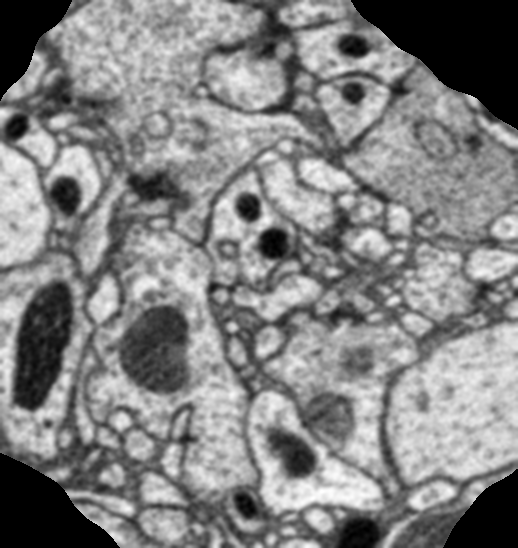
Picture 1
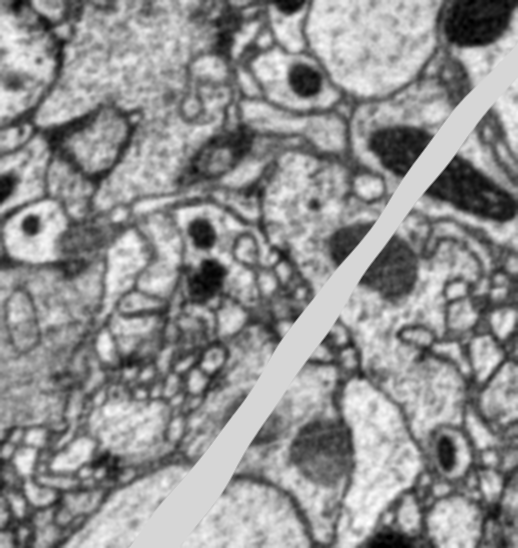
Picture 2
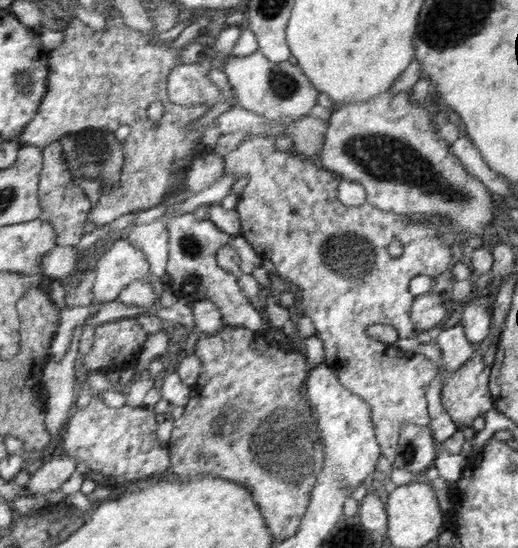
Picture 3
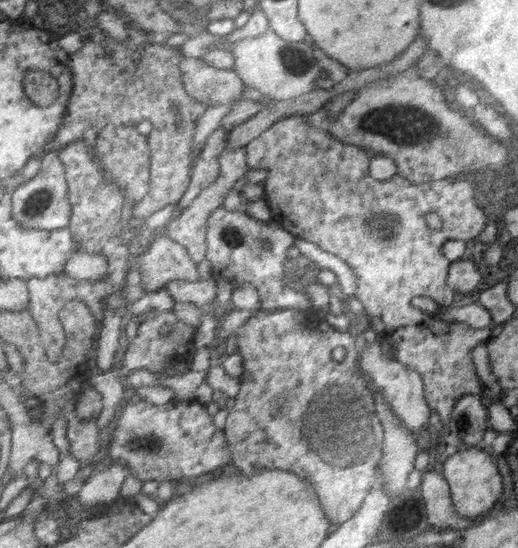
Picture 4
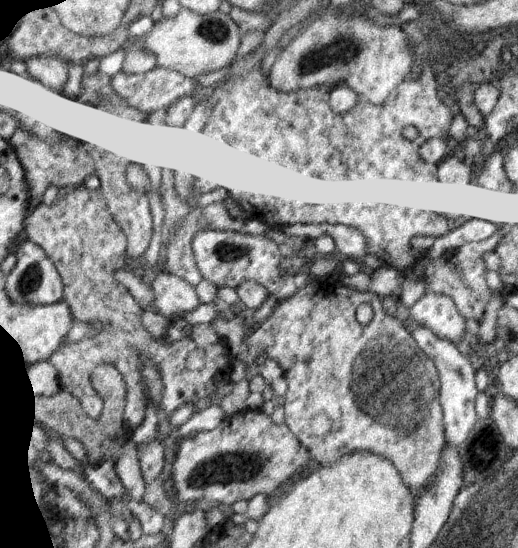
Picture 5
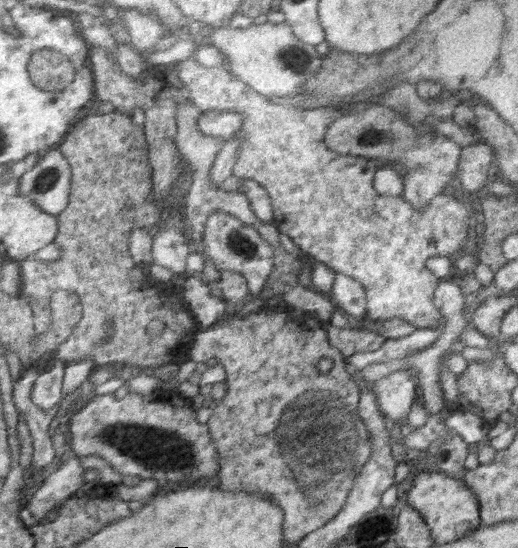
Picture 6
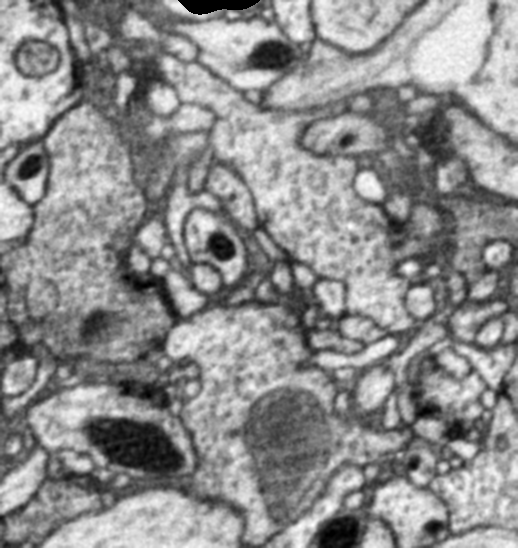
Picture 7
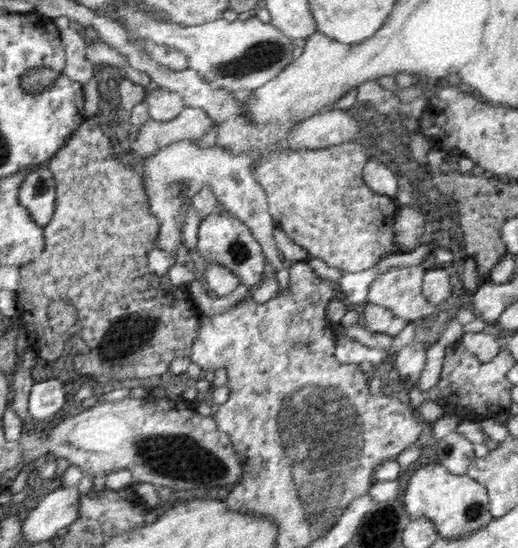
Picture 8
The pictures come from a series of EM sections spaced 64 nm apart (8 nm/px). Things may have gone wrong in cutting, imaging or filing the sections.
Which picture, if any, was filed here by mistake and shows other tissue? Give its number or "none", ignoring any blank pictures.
none

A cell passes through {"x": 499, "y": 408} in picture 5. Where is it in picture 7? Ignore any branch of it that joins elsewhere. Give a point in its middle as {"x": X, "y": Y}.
{"x": 379, "y": 541}

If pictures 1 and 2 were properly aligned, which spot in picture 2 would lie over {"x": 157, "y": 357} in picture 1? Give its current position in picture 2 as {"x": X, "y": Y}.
{"x": 388, "y": 273}

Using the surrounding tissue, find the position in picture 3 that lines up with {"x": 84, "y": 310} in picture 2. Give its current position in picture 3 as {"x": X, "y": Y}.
{"x": 69, "y": 319}

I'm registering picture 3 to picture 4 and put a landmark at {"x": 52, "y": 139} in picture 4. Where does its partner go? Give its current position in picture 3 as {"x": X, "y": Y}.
{"x": 28, "y": 133}

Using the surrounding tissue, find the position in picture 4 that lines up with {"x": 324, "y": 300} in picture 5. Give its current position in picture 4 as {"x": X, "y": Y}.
{"x": 305, "y": 328}

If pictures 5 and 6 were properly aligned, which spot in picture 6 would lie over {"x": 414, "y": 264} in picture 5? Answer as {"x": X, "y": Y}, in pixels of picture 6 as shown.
{"x": 392, "y": 341}

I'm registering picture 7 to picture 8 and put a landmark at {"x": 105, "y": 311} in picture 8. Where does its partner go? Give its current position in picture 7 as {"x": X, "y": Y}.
{"x": 83, "y": 296}

